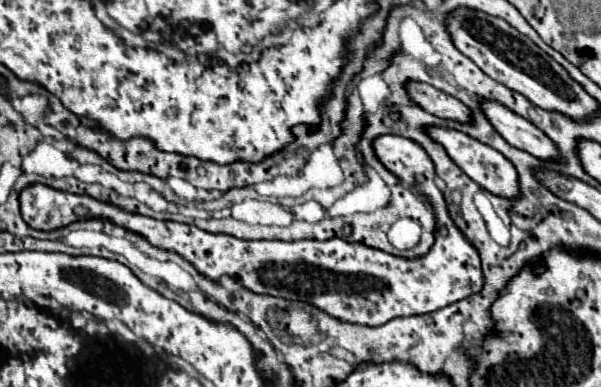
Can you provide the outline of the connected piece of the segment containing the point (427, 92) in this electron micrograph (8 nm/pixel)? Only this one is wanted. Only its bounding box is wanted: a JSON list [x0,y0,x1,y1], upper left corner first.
[404,81,470,123]

